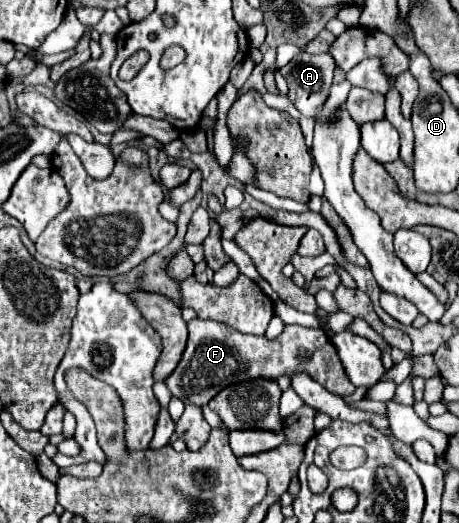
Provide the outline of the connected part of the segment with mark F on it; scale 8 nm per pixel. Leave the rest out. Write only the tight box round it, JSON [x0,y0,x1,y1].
[165,319,355,407]

